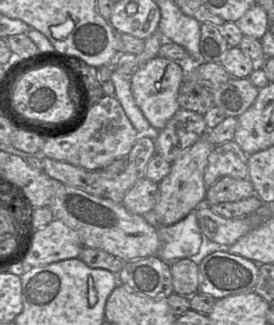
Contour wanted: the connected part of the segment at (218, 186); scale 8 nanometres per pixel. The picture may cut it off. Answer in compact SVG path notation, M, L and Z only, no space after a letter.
M225 176L219 178L207 188L206 203L235 202L246 199L255 194L252 182L247 179L235 179Z

